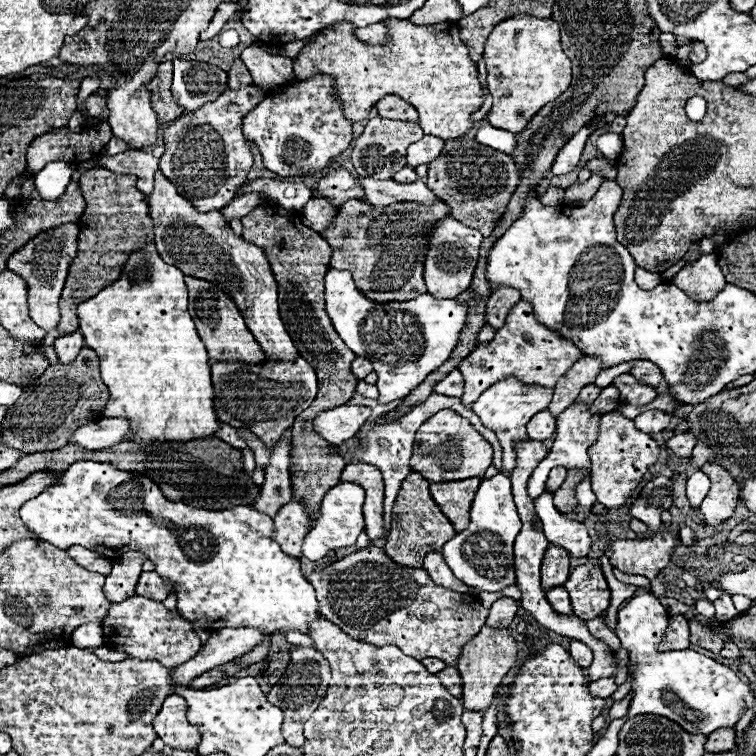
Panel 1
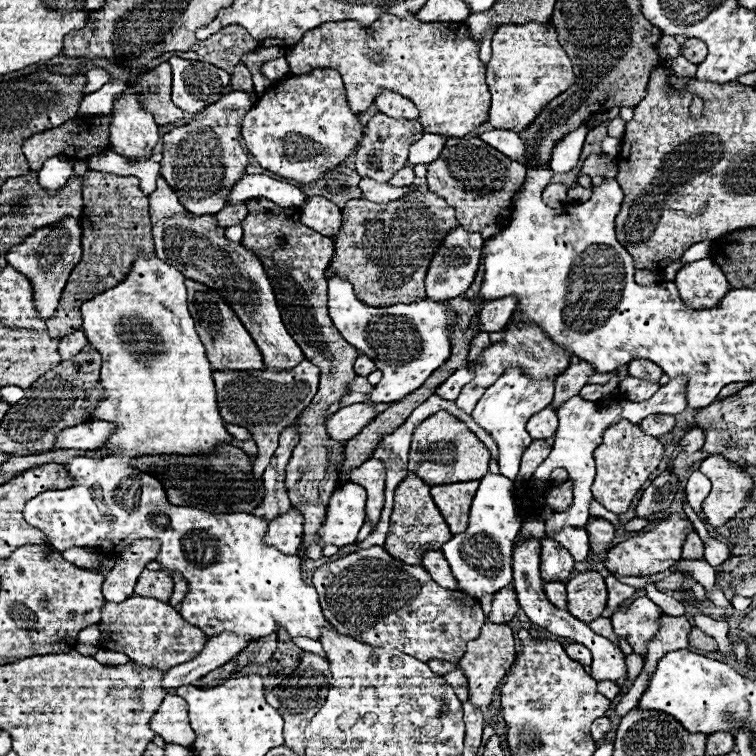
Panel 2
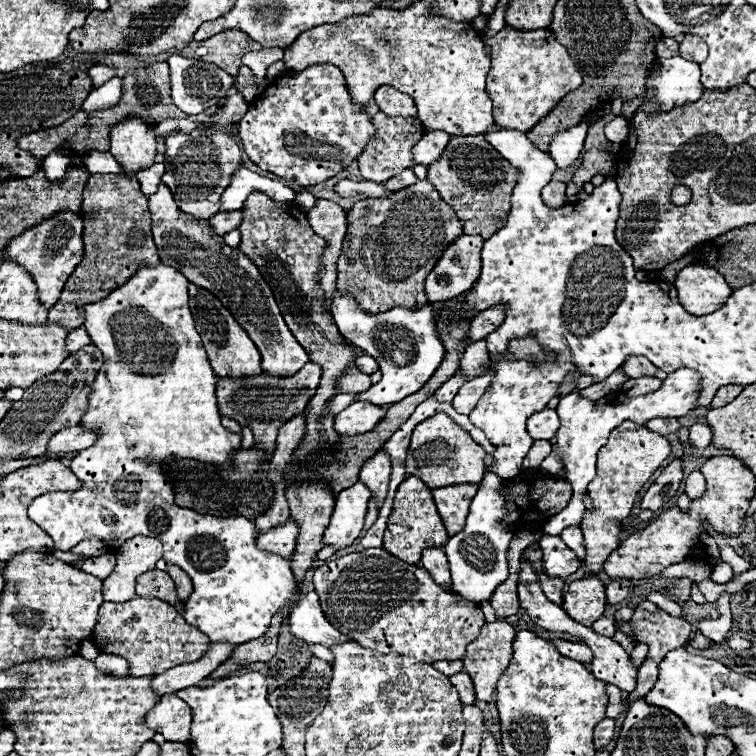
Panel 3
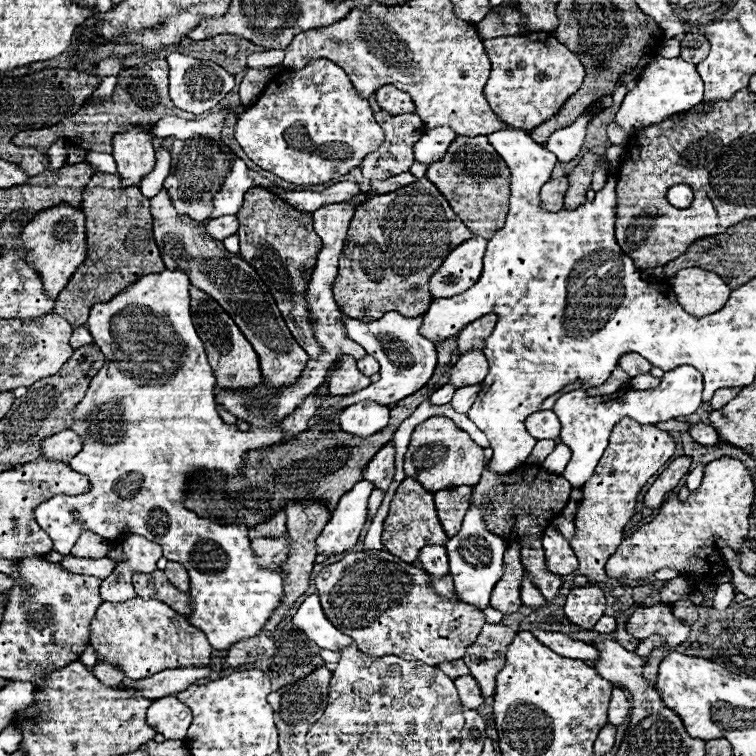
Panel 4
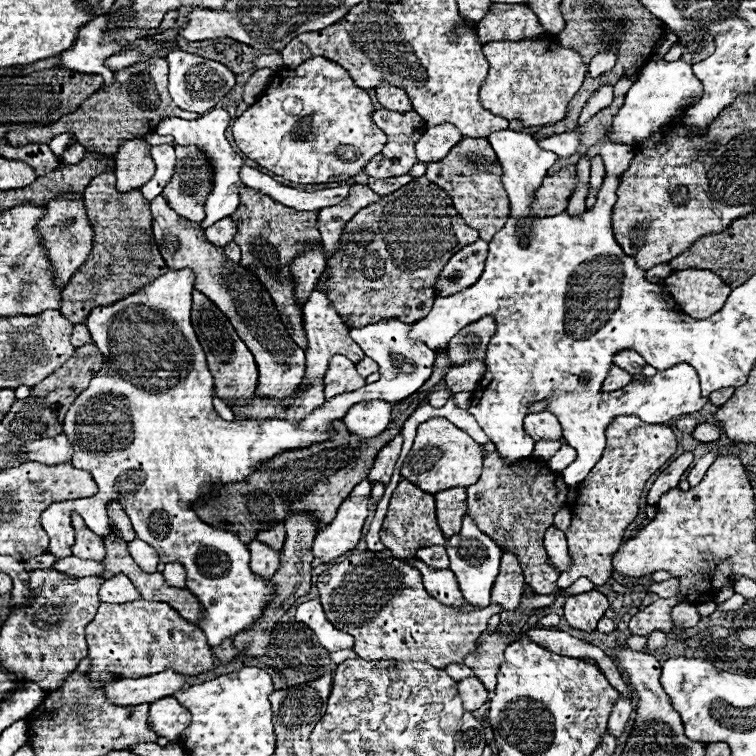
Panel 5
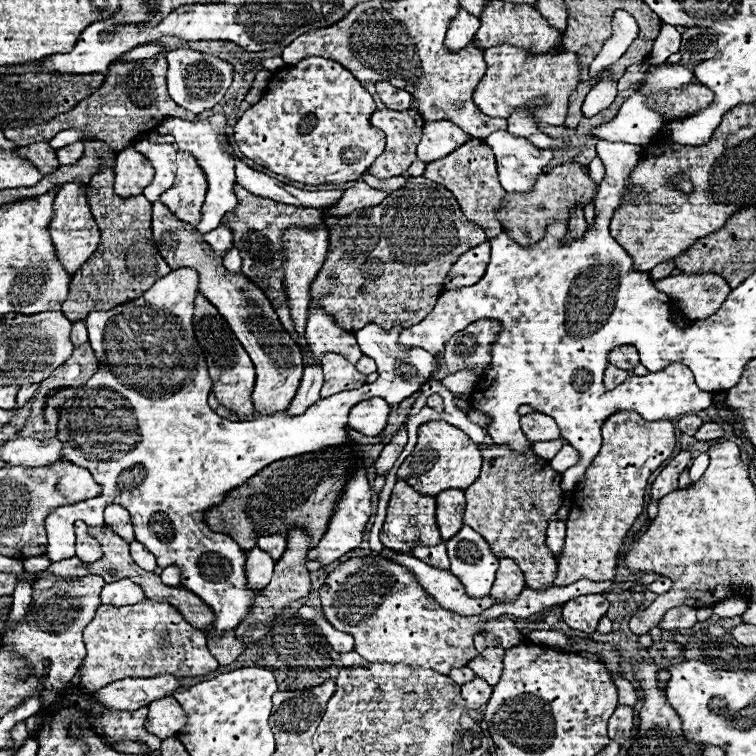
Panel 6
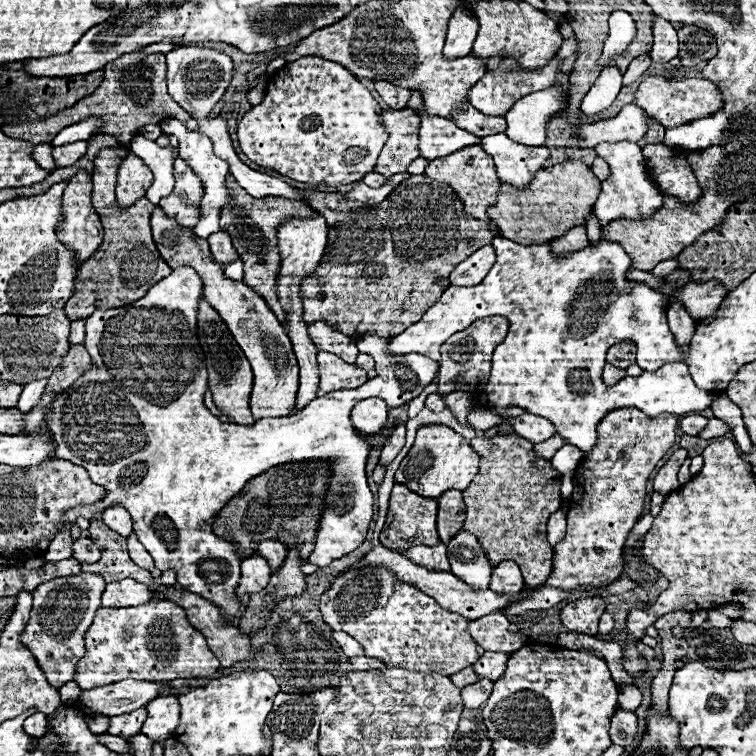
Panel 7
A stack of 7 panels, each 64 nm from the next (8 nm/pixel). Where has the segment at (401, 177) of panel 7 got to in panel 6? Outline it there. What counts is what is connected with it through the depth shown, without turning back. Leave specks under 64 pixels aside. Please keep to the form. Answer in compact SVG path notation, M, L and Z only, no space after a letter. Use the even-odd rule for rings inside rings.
M358 182L356 186L348 188L344 192L344 196L338 200L338 204L332 206L328 212L334 214L334 216L346 216L346 214L350 214L354 210L360 210L360 208L378 206L386 196L388 196L388 192L370 188L366 182Z

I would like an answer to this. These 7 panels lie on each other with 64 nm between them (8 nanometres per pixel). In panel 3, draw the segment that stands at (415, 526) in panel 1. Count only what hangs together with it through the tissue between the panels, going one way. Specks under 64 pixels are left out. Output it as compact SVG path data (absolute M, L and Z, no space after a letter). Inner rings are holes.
M406 478L400 488L396 490L394 496L394 506L392 514L388 516L388 526L384 532L384 548L394 554L396 558L408 562L408 564L418 564L420 554L428 546L444 546L448 542L448 532L436 512L436 504L432 500L432 492L420 478Z

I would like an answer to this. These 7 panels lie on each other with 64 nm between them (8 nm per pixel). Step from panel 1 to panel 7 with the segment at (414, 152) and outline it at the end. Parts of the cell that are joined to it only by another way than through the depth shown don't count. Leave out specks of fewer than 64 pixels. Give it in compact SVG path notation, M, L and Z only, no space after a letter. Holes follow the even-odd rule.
M412 90L408 100L408 108L412 108L420 116L420 154L428 160L454 154L466 146L480 144L480 138L460 130L454 122L448 122L440 116L428 116L424 112L422 90Z

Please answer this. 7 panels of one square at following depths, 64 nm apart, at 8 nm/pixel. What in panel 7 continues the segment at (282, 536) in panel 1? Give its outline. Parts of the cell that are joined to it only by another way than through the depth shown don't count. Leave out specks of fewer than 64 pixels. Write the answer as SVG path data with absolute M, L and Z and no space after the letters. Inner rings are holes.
M254 554L252 558L246 558L242 562L240 582L236 586L236 594L238 596L254 594L256 590L262 590L268 584L268 578L270 578L268 562L264 562L264 558L260 558L258 554Z

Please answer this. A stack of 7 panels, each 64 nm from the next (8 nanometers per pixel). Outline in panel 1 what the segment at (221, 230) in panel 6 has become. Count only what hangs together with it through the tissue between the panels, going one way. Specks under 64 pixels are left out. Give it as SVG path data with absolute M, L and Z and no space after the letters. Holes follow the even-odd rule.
M246 194L246 196L236 196L228 206L224 206L222 216L226 222L230 222L232 218L244 218L254 206L262 204L264 196L262 194Z

